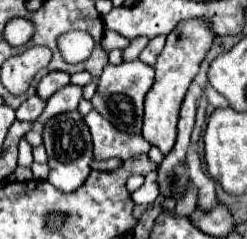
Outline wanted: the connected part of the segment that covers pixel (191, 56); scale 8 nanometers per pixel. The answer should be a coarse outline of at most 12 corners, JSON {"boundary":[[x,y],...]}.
{"boundary":[[209,18],[179,22],[155,64],[143,136],[163,154],[215,40]]}

